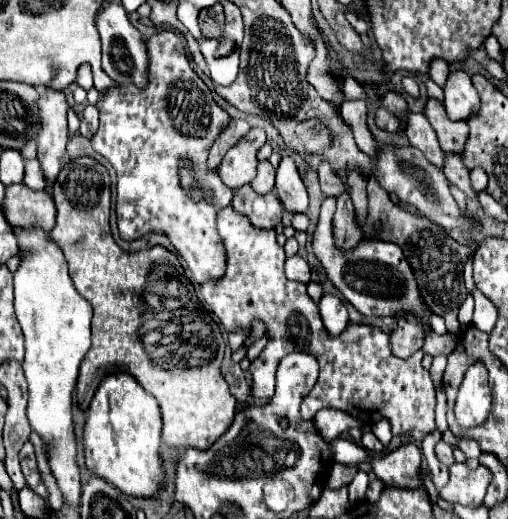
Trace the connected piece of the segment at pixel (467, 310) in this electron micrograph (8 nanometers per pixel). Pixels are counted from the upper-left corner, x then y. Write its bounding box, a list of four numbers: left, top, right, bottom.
[458,294,474,325]

